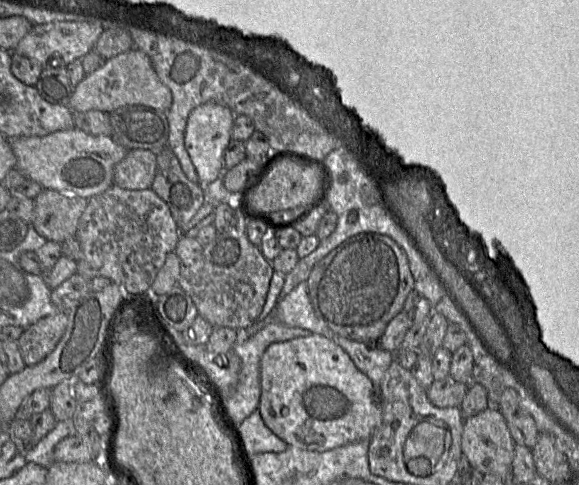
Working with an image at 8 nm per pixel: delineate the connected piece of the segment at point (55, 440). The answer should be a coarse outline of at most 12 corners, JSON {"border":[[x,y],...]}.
{"border":[[57,421],[45,437],[23,453],[25,460],[48,468],[55,446],[73,432]]}

